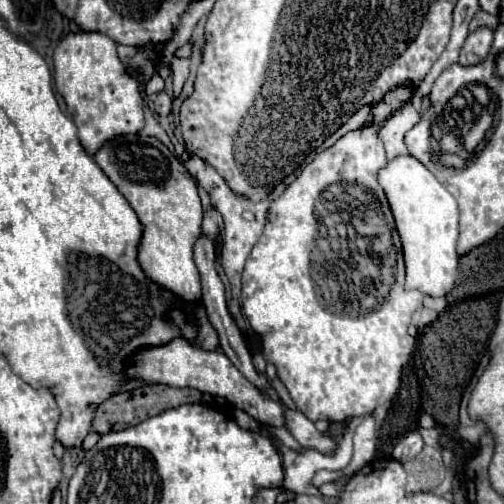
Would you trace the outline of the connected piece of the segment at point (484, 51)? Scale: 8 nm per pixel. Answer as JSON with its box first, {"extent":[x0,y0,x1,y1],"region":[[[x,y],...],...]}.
{"extent":[460,29,494,67],"region":[[[476,29],[474,33],[468,35],[462,51],[460,51],[460,65],[464,67],[470,67],[470,65],[478,65],[486,59],[490,47],[492,47],[492,39],[494,39],[494,33],[492,29]]]}

